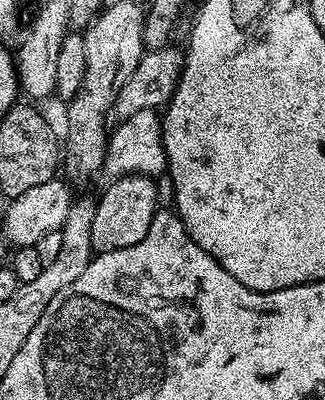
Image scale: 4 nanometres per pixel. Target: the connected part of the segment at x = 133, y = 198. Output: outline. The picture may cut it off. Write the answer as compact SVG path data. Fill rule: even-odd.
M121 175L108 184L109 188L96 200L95 221L91 225L94 252L127 249L149 238L151 221L157 215L157 187L148 175Z

